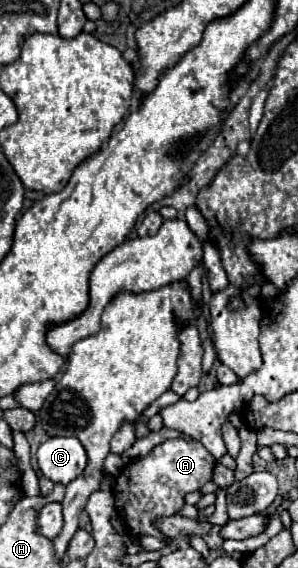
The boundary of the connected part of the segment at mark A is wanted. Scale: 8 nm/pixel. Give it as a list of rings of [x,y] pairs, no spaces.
[[[169,439],[157,445],[149,455],[139,457],[131,465],[127,465],[123,473],[117,477],[113,493],[115,507],[125,519],[129,533],[135,537],[151,535],[161,539],[163,547],[169,545],[171,539],[165,533],[159,533],[155,519],[177,515],[185,505],[185,495],[191,491],[199,491],[209,479],[213,479],[213,467],[215,459],[201,443],[187,443],[181,439]]]

